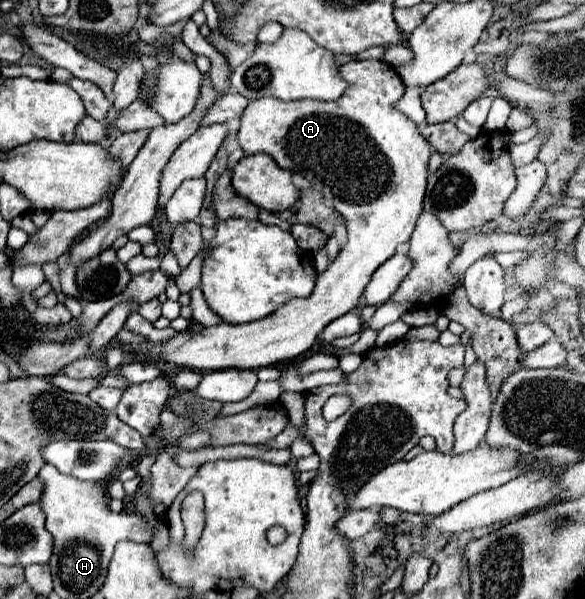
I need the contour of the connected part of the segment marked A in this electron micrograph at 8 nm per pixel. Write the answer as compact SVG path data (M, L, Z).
M349 61L339 67L339 73L345 75L347 91L339 97L339 101L279 101L273 97L255 99L247 105L241 117L241 129L237 133L239 145L245 149L245 155L267 153L275 159L281 169L289 169L293 173L311 171L317 181L313 189L321 191L327 199L333 201L333 209L345 219L347 225L347 243L339 251L337 259L329 263L329 267L319 273L315 289L311 297L289 301L283 309L277 309L273 317L265 317L263 321L253 321L251 325L227 325L217 323L205 327L203 331L183 331L173 335L167 341L153 343L127 343L127 351L137 355L149 355L155 361L169 363L175 367L199 369L199 371L217 371L217 369L261 369L269 365L279 365L281 361L289 361L305 353L325 325L333 319L345 315L353 307L359 305L361 293L371 279L371 273L379 265L383 265L399 245L405 245L413 233L415 221L423 211L423 195L427 185L427 163L429 163L429 143L417 131L417 125L397 109L397 101L403 97L405 87L399 81L397 73L391 65L383 61Z

